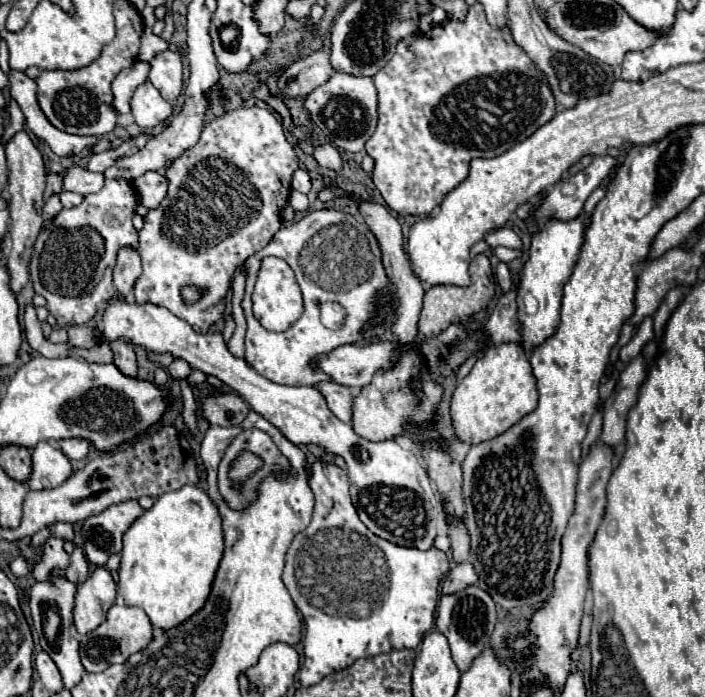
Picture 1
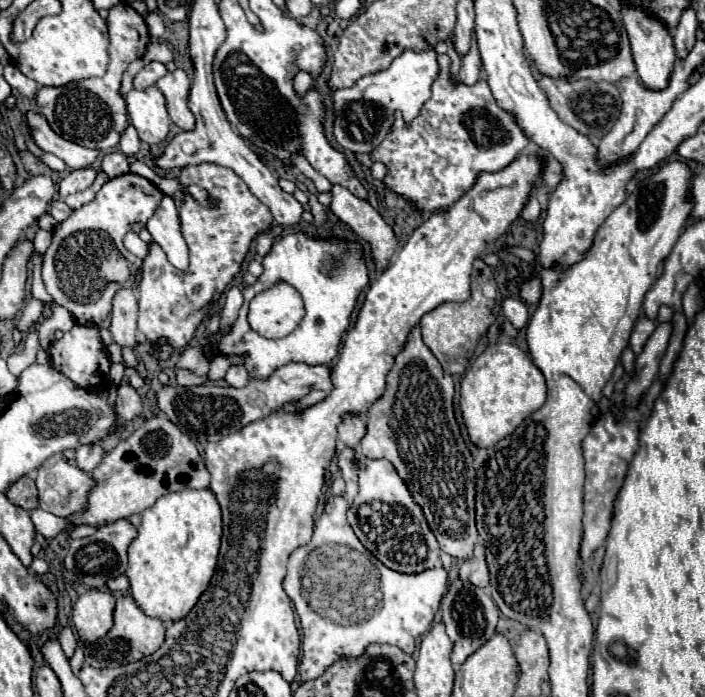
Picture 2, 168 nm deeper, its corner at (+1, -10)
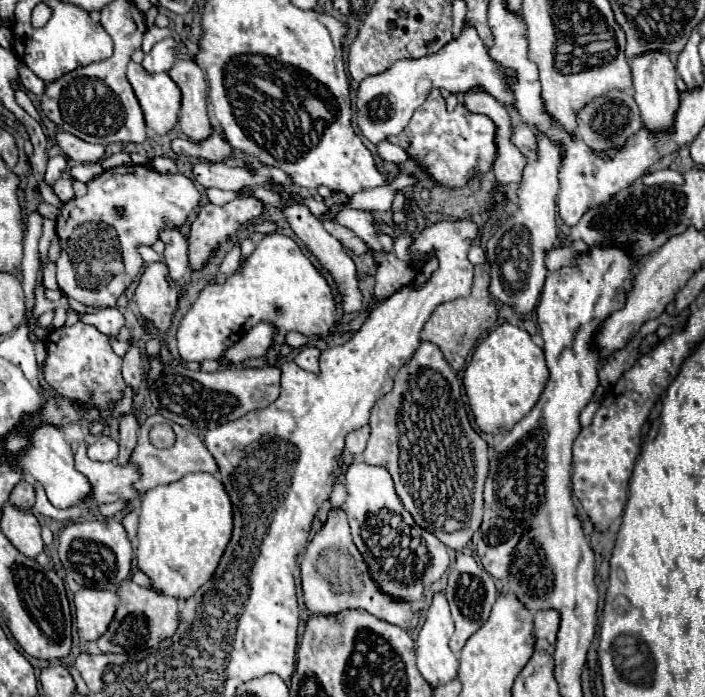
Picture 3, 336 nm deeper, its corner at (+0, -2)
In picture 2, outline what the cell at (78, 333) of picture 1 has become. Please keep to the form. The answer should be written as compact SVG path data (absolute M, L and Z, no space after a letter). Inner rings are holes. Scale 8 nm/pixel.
M74 325L68 333L64 333L62 339L54 341L50 347L50 365L66 375L76 387L82 389L94 389L94 387L108 387L108 373L110 373L110 359L108 351L100 339L98 327L86 327L86 325Z

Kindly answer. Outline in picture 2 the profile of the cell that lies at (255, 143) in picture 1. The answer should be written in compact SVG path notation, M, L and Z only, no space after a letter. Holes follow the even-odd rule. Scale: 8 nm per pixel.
M214 163L184 167L180 173L180 183L184 185L194 183L208 189L214 197L218 197L220 205L206 209L190 195L186 195L186 201L182 203L180 209L182 235L190 249L190 265L200 265L198 269L194 271L174 269L168 263L164 251L160 251L156 243L150 245L150 253L142 265L142 277L138 283L138 305L140 305L138 329L150 343L164 337L174 349L182 349L194 337L196 329L182 329L184 319L188 319L192 311L210 305L216 293L222 293L230 285L234 275L240 271L240 263L244 261L252 239L258 233L268 231L274 221L268 207L264 207L264 203L260 203L248 191L246 183L226 167Z

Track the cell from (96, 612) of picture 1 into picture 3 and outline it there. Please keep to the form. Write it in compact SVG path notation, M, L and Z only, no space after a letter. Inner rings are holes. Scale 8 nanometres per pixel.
M81 587L75 593L75 617L79 637L85 641L97 641L109 627L119 597L113 591L97 591Z

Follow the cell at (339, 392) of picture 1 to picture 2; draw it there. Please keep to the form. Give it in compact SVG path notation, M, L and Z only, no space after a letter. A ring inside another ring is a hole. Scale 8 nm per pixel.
M348 415L348 419L344 419L344 423L340 423L338 427L338 441L350 449L358 449L364 435L366 435L366 421L356 415Z

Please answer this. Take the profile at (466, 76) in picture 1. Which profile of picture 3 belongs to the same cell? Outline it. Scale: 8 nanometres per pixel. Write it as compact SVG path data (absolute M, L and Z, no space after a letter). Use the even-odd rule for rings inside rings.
M433 89L427 101L415 111L409 125L387 141L405 147L405 151L409 151L409 159L419 161L429 177L435 179L441 187L459 189L467 185L471 177L479 177L493 169L497 159L495 133L497 127L487 115L471 113L463 103L457 103L453 111L447 111L441 91Z

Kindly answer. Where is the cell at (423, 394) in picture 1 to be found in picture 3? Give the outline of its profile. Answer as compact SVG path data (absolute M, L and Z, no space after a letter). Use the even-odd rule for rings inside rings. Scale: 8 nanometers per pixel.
M421 341L413 359L395 375L395 385L389 395L383 395L371 411L371 435L361 459L369 465L383 465L389 469L397 495L405 509L415 517L417 525L433 533L441 543L459 551L467 547L483 517L483 483L489 471L487 443L469 425L461 403L461 383L455 371L445 363L441 349L435 343Z

